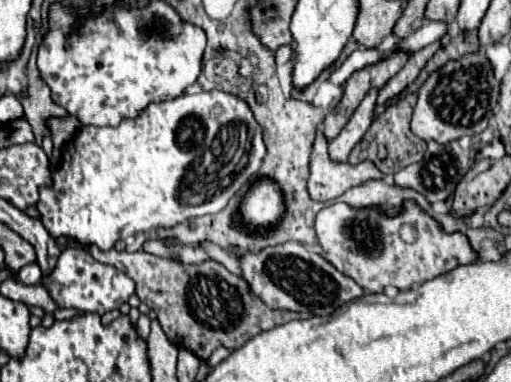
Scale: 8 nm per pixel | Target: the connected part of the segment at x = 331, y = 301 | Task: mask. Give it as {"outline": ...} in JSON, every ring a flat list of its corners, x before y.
{"outline":[[285,242,267,246,259,252,245,252,239,256,239,268,251,292,273,310,329,316,339,304,363,296,363,288,355,280,343,276,333,264,323,260,323,256,309,252,301,242]]}

